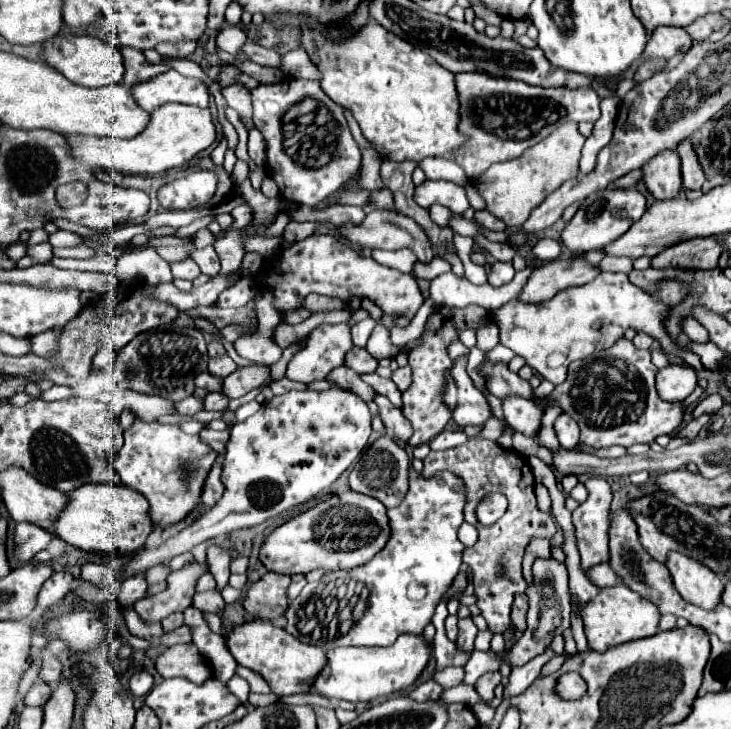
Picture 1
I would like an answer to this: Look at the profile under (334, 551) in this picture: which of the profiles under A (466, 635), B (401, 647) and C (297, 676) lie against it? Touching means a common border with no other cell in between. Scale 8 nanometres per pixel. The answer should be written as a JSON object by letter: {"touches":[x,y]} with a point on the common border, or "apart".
{"A":"apart","B":"apart","C":"apart"}

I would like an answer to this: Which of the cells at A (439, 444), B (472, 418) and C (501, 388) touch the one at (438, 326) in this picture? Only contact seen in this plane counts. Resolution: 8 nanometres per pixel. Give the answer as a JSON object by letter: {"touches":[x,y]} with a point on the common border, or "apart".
{"A":{"touches":[437,435]},"B":{"touches":[444,392]},"C":"apart"}

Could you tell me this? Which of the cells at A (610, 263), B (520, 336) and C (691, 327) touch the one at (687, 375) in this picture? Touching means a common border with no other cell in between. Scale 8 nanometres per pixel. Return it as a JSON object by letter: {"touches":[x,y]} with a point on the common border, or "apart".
{"A":"apart","B":{"touches":[684,362]},"C":"apart"}

